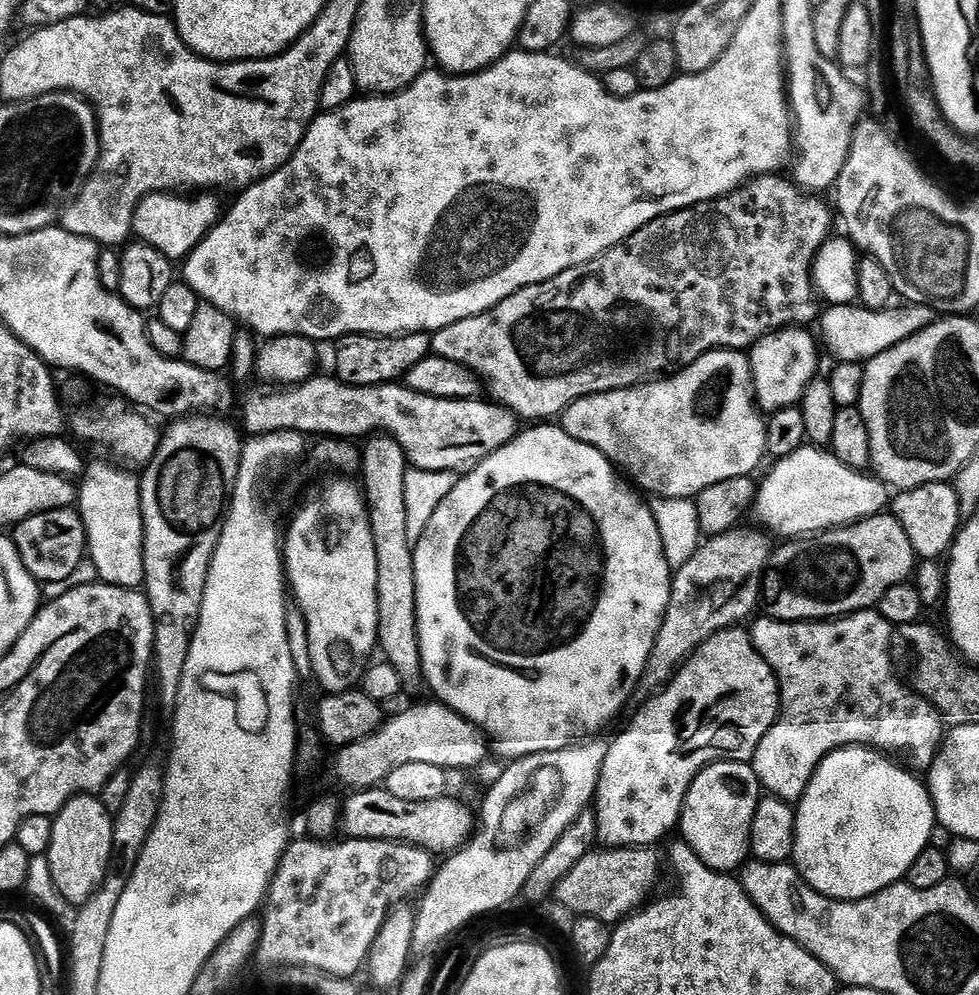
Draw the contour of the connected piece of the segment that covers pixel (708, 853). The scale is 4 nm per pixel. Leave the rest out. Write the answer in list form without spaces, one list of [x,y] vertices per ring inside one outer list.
[[[724,758],[728,760],[716,760],[708,764],[700,773],[692,776],[692,785],[688,787],[688,793],[684,799],[684,805],[680,811],[678,825],[679,835],[710,866],[715,872],[731,873],[739,869],[749,859],[751,846],[751,823],[757,805],[762,797],[762,785],[760,779],[754,774],[751,763],[740,758]]]

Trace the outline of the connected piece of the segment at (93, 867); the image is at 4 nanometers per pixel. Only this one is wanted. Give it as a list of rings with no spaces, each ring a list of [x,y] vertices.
[[[76,794],[55,813],[46,853],[54,886],[74,906],[85,904],[98,890],[112,857],[112,821],[102,800],[92,794]]]

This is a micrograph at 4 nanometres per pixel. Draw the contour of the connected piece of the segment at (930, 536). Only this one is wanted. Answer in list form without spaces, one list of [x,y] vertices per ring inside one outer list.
[[[942,480],[897,491],[890,504],[890,512],[902,530],[906,530],[906,538],[910,538],[910,546],[921,561],[936,560],[939,556],[941,559],[952,547],[962,523],[962,509],[956,489],[951,483]]]

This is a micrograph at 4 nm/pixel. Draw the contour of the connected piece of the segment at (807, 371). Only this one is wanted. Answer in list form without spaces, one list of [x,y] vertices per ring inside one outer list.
[[[789,326],[786,328],[778,328],[775,332],[766,332],[759,337],[760,340],[753,346],[752,352],[747,353],[748,365],[752,367],[752,386],[754,395],[758,401],[759,407],[765,413],[771,414],[778,407],[799,401],[802,396],[807,380],[815,375],[816,370],[816,344],[818,348],[818,340],[815,335],[812,336],[806,329],[800,328],[804,326]]]

